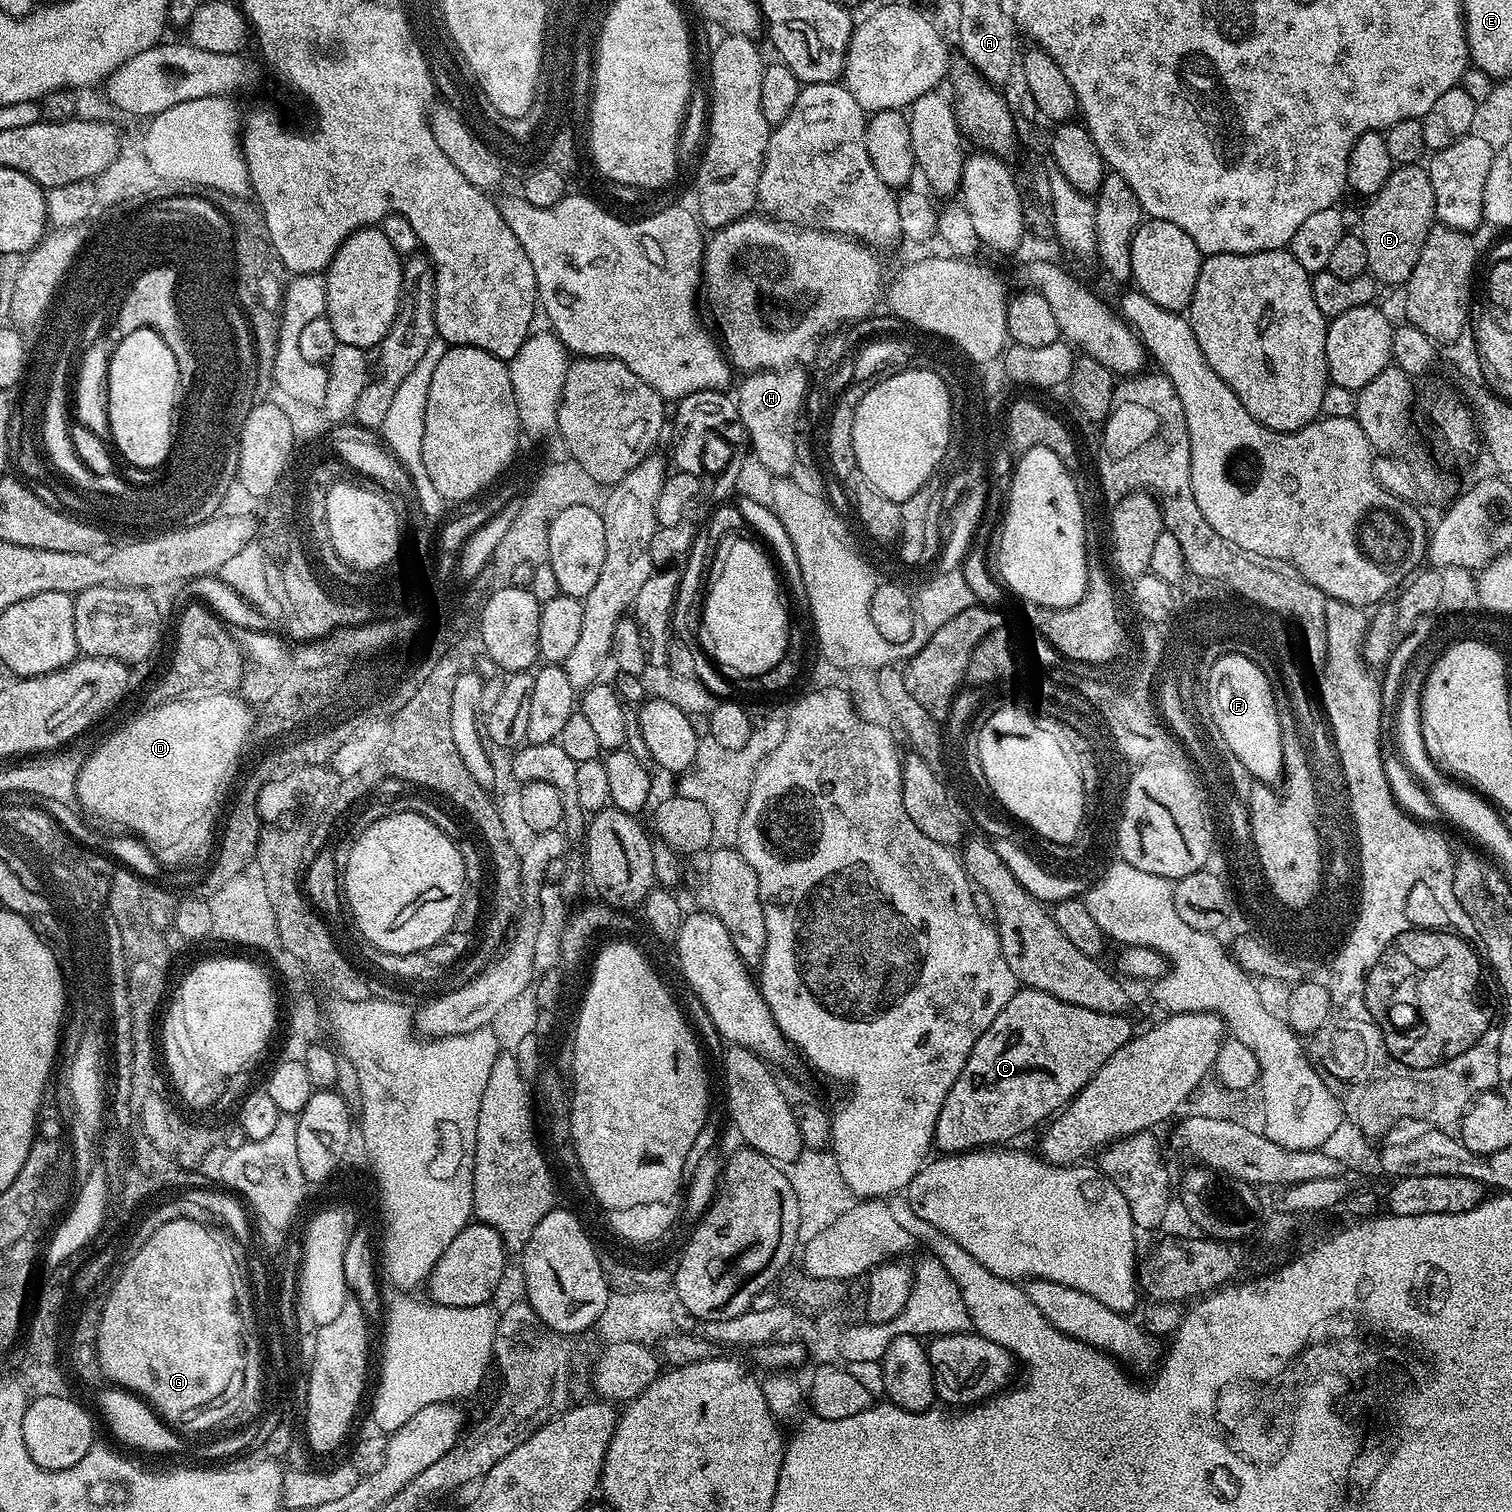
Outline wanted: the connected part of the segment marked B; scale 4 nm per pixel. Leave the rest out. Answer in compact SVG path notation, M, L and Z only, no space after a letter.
M1401 164L1393 167L1386 186L1377 196L1367 201L1368 209L1364 212L1364 229L1358 235L1366 242L1366 258L1368 272L1375 276L1381 285L1407 285L1410 274L1418 262L1418 254L1422 254L1422 246L1426 242L1428 232L1437 223L1436 207L1434 206L1434 186L1430 186L1427 167L1420 164Z

